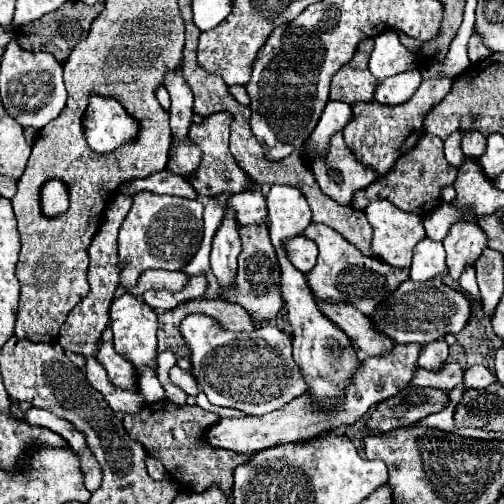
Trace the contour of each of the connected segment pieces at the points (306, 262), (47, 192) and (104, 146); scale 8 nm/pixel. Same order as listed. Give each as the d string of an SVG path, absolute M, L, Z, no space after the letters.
M293 237L287 239L283 243L285 251L287 251L287 259L301 271L301 273L309 273L317 261L317 245L313 245L307 237Z
M49 181L43 185L41 191L43 197L43 213L47 217L55 217L65 213L65 207L69 207L69 193L65 189L65 185L61 185L61 181Z
M97 95L89 97L89 109L83 117L83 127L87 133L89 147L95 149L97 153L109 153L109 151L133 141L137 137L137 131L139 131L137 119L129 117L125 113L125 109L115 99L105 99L105 97L97 97Z

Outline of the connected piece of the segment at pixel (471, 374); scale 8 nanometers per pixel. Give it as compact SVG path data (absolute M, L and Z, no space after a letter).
M473 365L465 371L465 385L469 389L485 389L487 385L491 385L495 381L497 381L495 375L483 365Z

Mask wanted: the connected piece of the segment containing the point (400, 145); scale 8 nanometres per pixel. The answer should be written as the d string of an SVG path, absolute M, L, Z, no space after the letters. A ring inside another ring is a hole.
M453 79L423 81L409 101L405 101L401 105L395 105L395 107L381 105L381 103L375 103L375 101L369 101L369 103L357 101L351 107L353 109L353 119L343 129L345 143L349 143L349 149L355 153L357 161L361 161L363 165L369 165L379 175L385 175L395 165L395 161L401 155L405 155L405 151L413 149L417 139L421 139L425 115L449 93L451 83L453 83Z

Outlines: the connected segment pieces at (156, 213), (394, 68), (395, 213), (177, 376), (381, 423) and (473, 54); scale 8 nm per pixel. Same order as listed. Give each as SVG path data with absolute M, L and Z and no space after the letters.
M139 191L133 197L133 207L119 229L119 257L121 257L121 287L129 289L145 269L179 271L201 243L203 203L199 199L183 199L173 195L155 195Z
M385 31L381 35L375 37L375 45L373 45L373 51L371 51L371 57L369 57L369 71L381 81L385 77L393 77L393 75L399 75L399 73L405 73L405 71L411 71L411 69L417 69L419 67L419 59L413 51L409 51L401 41L399 41L399 35L393 33L393 31Z
M373 201L367 209L365 215L373 227L373 239L371 239L371 255L379 257L381 261L393 265L393 267L411 267L411 257L413 257L413 247L417 241L425 237L423 221L413 215L397 209L391 201Z
M177 365L171 369L171 377L173 377L173 383L177 385L177 387L181 387L187 395L199 395L199 385L197 385L197 381L195 381L195 377L191 375L191 373L187 373L187 371L183 371L183 369L179 369Z
M409 385L405 393L385 399L381 405L377 405L367 421L367 427L373 433L387 433L397 427L409 427L425 419L427 415L443 411L447 403L447 391Z
M473 31L471 39L469 39L469 43L467 43L467 53L469 53L471 63L477 63L477 61L481 61L481 59L489 57L493 51L491 51L483 41L481 41L479 33L477 33L477 31Z

